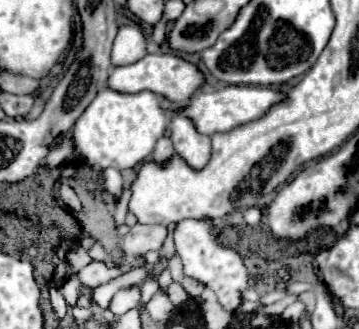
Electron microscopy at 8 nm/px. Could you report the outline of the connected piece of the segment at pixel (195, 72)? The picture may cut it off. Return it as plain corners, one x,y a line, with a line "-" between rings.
157,53
157,55
145,55
133,65
127,67
115,67
111,77
109,77
109,87
121,93
139,93
139,91
151,91
157,95
163,95
165,99
173,103
185,105
203,85
205,85
205,75
197,69
197,65
185,61
179,55
173,53

